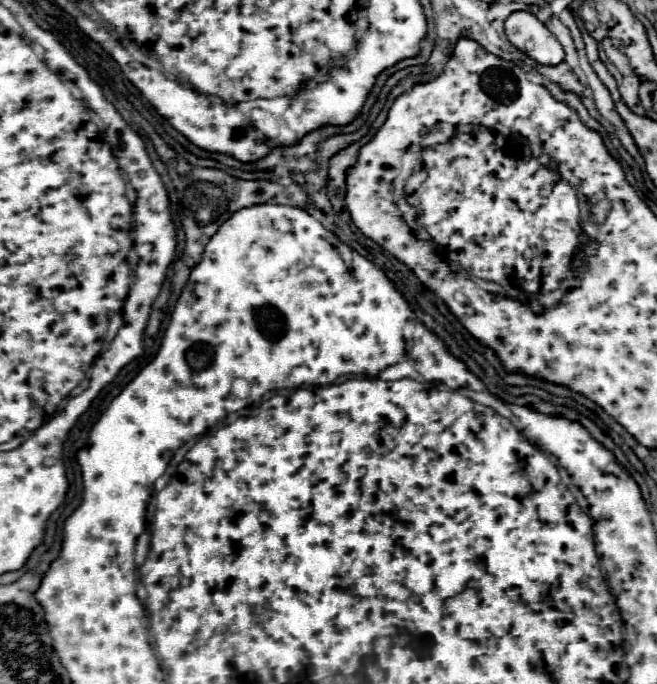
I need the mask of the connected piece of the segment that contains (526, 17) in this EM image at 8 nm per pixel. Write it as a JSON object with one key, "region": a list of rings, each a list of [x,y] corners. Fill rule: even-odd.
{"region":[[[514,11],[506,19],[506,37],[542,65],[558,65],[564,59],[558,39],[528,11]]]}

